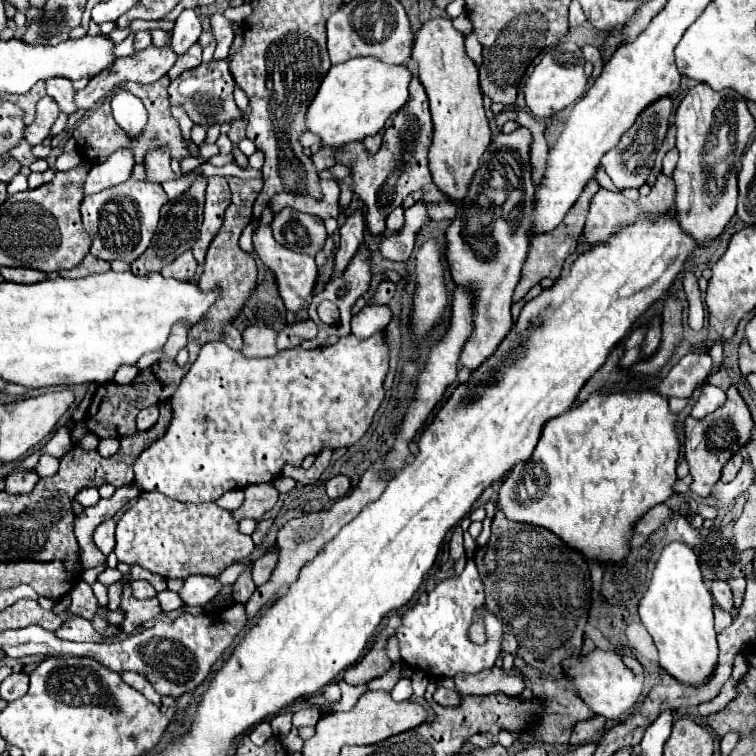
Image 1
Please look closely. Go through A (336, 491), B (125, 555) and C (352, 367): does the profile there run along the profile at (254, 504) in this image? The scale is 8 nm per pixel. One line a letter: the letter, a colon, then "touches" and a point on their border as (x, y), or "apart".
A: apart
B: touches (234, 517)
C: touches (257, 483)

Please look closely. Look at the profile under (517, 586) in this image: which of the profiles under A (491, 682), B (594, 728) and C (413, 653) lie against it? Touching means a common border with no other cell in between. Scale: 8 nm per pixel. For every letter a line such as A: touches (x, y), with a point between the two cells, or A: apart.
A: touches (522, 673)
B: touches (577, 724)
C: touches (485, 604)

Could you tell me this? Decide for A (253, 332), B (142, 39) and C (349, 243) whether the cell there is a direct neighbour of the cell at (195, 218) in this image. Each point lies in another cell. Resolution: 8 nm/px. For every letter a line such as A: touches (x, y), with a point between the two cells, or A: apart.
A: apart
B: apart
C: apart

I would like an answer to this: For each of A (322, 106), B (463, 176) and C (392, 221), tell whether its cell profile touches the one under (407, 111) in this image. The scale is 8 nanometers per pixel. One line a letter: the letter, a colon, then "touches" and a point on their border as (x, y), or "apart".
A: touches (408, 95)
B: touches (433, 126)
C: touches (390, 213)

